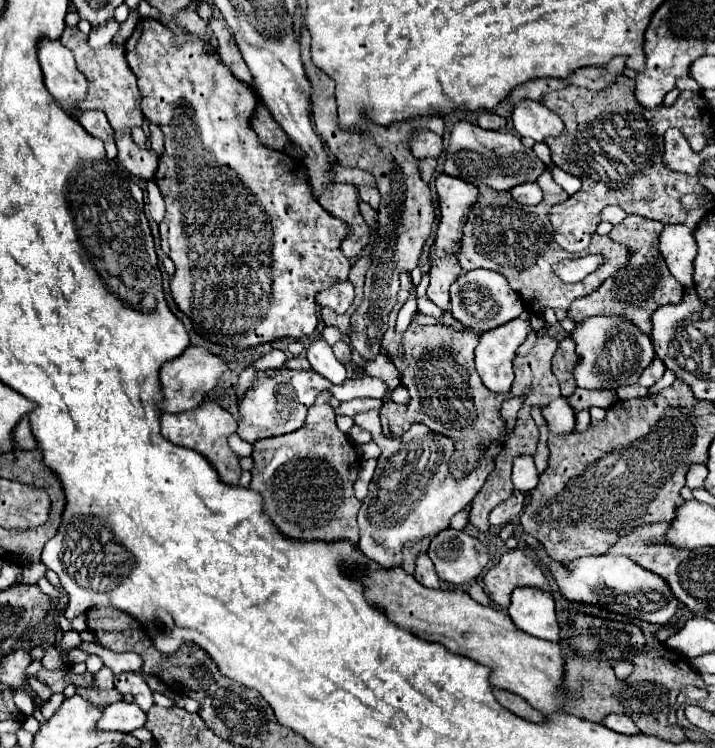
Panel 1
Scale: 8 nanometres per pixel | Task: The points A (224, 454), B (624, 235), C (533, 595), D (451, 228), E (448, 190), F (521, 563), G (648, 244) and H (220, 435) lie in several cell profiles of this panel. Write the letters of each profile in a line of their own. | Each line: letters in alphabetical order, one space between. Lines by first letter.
A H
B G
C
D E
F

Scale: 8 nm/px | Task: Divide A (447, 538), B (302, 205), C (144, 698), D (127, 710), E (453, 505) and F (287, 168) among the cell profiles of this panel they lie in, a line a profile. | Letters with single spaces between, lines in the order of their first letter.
A
B F
C
D
E

